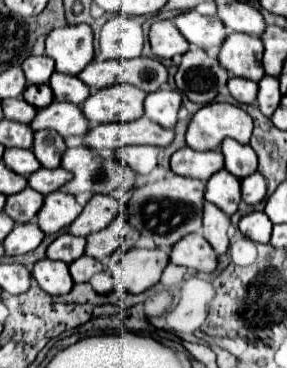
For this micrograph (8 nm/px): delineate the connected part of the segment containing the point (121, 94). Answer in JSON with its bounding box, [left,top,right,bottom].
[83,84,145,124]

